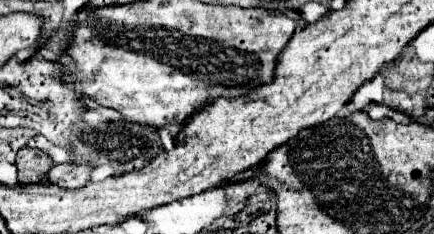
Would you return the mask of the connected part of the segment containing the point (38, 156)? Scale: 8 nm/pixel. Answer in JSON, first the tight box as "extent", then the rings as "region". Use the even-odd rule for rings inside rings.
{"extent":[17,148,53,184],"region":[[[21,148],[17,152],[17,168],[21,184],[43,184],[47,182],[47,172],[53,166],[53,160],[37,148]]]}

